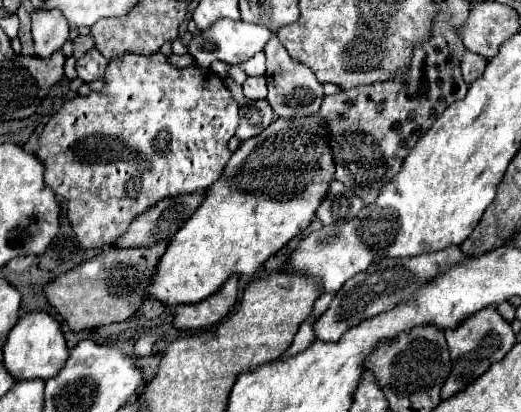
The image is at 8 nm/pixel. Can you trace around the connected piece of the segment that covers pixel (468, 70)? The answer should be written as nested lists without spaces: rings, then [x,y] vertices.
[[[466,52],[464,58],[462,58],[462,74],[464,74],[464,80],[466,84],[472,84],[476,78],[480,78],[486,70],[486,62],[482,56],[478,54],[472,54],[472,52]]]

